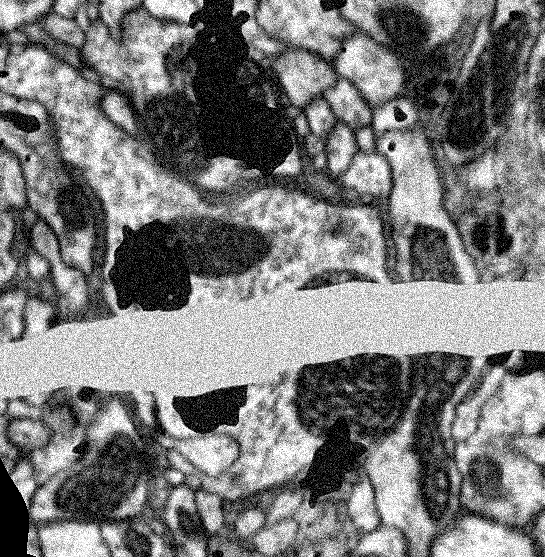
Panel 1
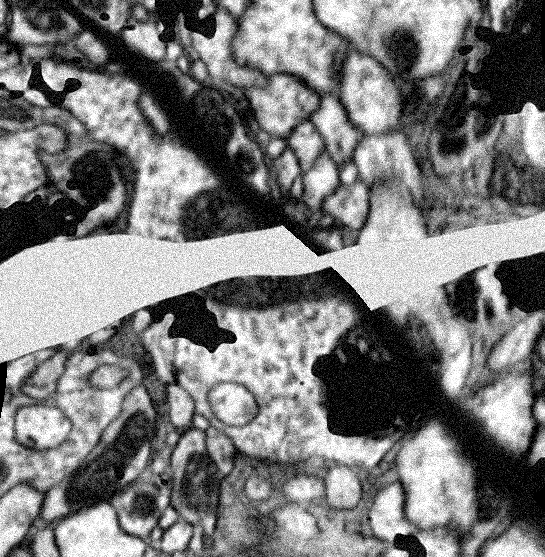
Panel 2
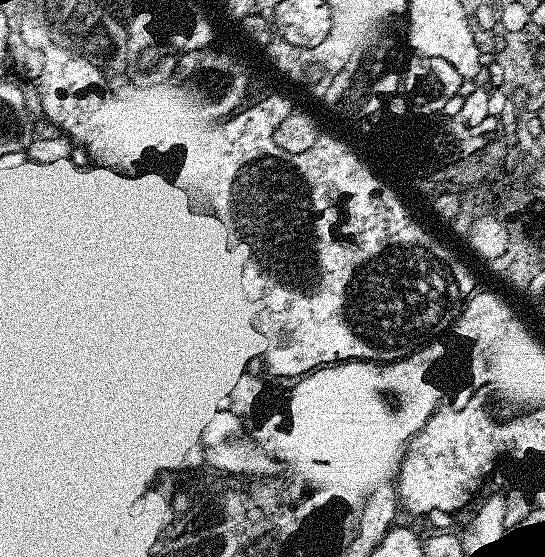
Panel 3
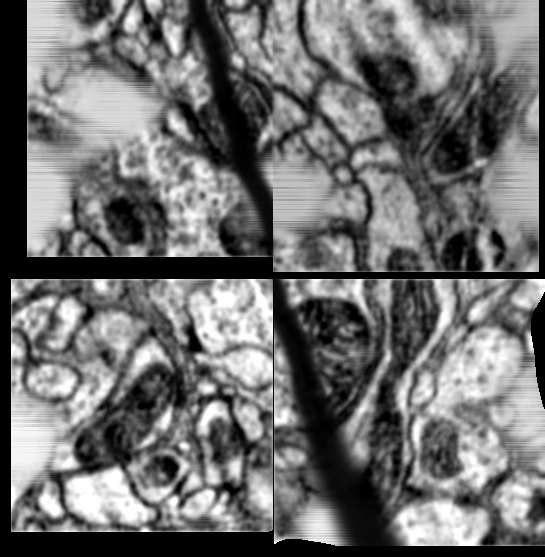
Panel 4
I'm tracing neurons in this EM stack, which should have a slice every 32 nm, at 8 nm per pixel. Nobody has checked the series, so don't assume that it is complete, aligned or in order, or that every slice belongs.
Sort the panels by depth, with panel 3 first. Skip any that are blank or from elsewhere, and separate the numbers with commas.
3, 2, 4, 1

